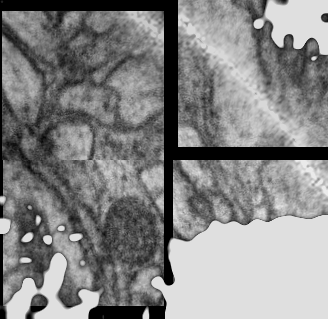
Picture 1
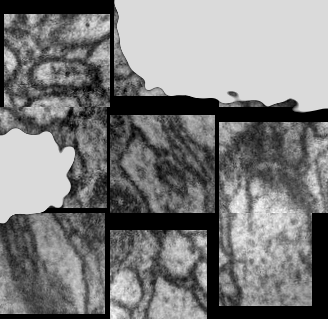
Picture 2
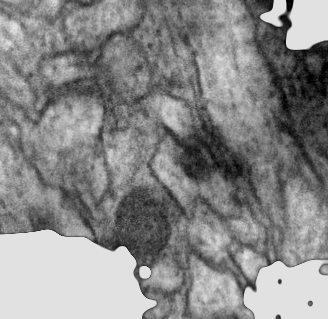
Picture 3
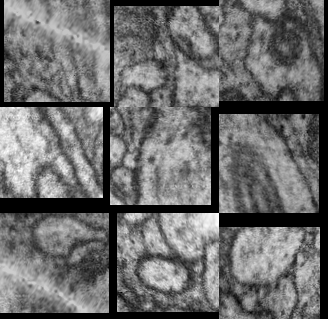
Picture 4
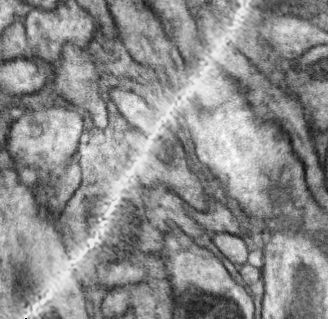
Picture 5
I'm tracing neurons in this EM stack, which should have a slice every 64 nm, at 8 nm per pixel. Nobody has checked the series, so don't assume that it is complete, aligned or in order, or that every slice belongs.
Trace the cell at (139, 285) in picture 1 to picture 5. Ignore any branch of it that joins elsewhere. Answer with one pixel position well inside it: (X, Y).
(117, 276)

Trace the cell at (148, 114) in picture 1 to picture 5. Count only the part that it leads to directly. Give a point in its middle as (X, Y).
(78, 83)

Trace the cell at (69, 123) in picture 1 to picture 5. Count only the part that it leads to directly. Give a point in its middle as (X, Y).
(46, 141)

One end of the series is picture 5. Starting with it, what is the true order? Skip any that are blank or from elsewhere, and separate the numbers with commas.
5, 4, 3, 2, 1

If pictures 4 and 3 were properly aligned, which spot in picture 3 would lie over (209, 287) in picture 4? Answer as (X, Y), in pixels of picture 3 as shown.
(100, 75)

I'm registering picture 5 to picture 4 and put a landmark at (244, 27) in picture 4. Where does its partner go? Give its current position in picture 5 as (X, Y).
(127, 135)

